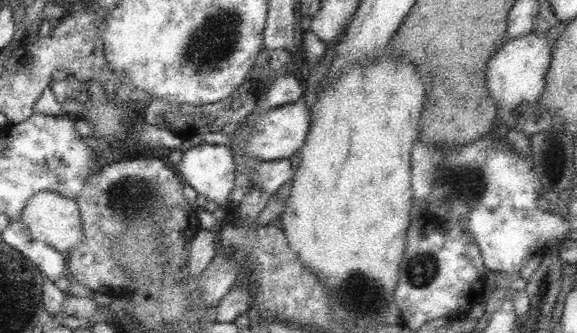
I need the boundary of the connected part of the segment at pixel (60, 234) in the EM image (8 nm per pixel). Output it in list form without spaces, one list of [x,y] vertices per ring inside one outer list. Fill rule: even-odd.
[[[38,191],[25,203],[20,221],[30,232],[31,237],[50,245],[56,251],[70,251],[84,237],[80,210],[75,199],[64,197],[57,191]]]

